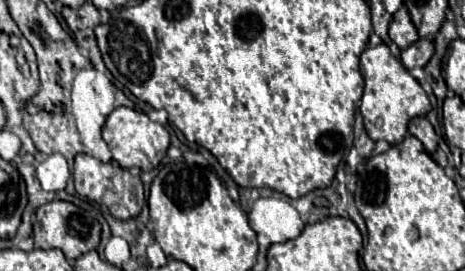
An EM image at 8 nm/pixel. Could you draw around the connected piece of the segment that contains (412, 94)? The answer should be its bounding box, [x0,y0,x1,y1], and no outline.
[361,43,431,145]

